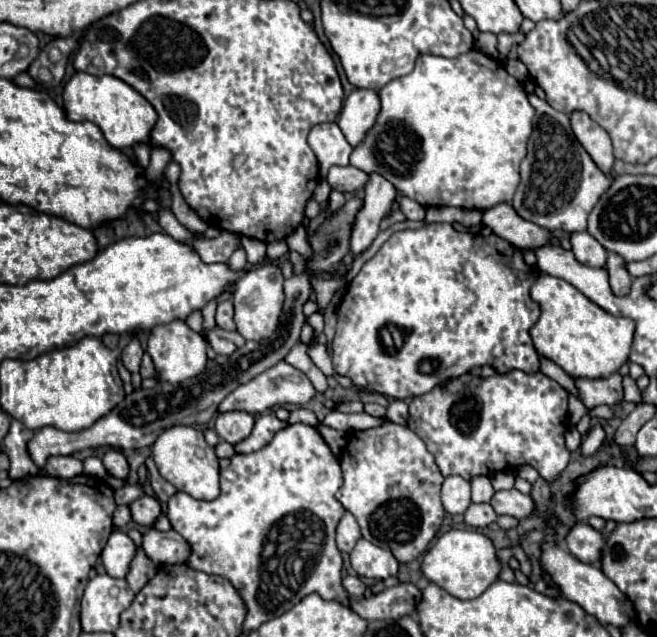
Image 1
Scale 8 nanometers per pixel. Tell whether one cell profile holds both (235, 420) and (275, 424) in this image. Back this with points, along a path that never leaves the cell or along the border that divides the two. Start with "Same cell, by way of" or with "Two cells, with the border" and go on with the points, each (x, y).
Two cells, with the border (234, 445), (250, 436), (254, 428), (255, 416)

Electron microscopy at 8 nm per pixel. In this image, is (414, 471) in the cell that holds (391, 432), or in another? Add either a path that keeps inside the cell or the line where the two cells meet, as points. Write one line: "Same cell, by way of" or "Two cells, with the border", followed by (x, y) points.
Same cell, by way of (398, 466)

